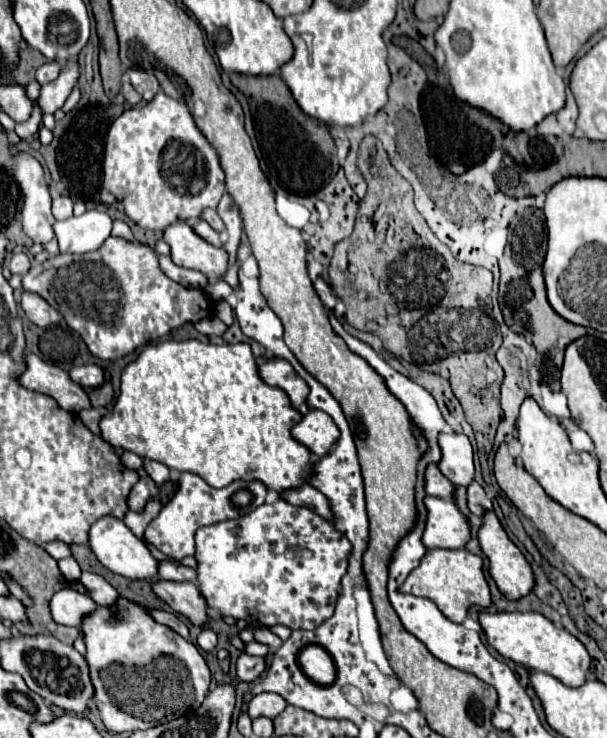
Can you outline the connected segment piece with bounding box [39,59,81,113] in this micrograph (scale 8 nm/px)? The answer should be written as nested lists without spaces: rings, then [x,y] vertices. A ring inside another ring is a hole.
[[[69,59],[63,69],[61,69],[61,75],[51,81],[49,85],[43,85],[41,87],[41,97],[39,97],[39,105],[43,109],[43,113],[55,113],[57,109],[63,107],[65,99],[69,97],[71,89],[75,87],[77,79],[79,79],[79,73],[81,73],[81,67],[79,67],[79,61],[77,59]]]

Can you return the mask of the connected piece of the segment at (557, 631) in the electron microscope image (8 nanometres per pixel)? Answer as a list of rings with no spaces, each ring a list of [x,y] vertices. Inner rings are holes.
[[[479,611],[479,625],[487,637],[487,643],[491,647],[495,647],[505,659],[511,659],[523,667],[531,667],[533,671],[549,673],[569,687],[577,687],[587,681],[591,657],[589,657],[585,645],[579,639],[575,639],[569,631],[565,631],[563,627],[553,625],[541,613],[533,613],[533,611],[525,611],[525,613],[521,613],[521,611],[513,611],[513,613]]]

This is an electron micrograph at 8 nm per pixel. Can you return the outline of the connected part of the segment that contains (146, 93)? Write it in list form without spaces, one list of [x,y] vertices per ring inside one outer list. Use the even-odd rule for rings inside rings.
[[[127,69],[127,75],[131,79],[131,85],[135,87],[135,91],[145,99],[151,101],[155,97],[155,93],[159,91],[159,83],[155,79],[153,73],[147,71],[139,71],[139,69]]]

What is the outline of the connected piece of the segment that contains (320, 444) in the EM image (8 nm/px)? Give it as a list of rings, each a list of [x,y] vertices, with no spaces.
[[[311,409],[307,411],[307,415],[303,415],[301,423],[293,427],[291,435],[301,445],[305,445],[311,453],[315,453],[317,457],[323,457],[335,445],[339,437],[339,429],[327,413]]]

